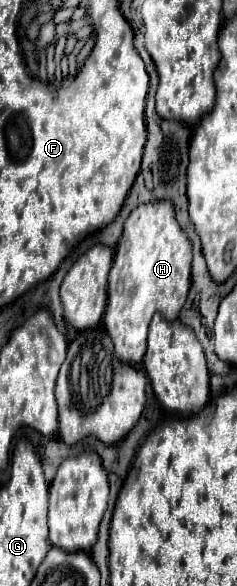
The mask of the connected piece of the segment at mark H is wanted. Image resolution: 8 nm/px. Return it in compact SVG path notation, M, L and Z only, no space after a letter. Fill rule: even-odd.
M171 201L145 203L131 211L125 221L123 235L115 247L113 267L109 273L105 329L115 343L119 359L139 365L145 357L145 331L155 313L169 321L179 317L191 285L193 245L181 231Z

